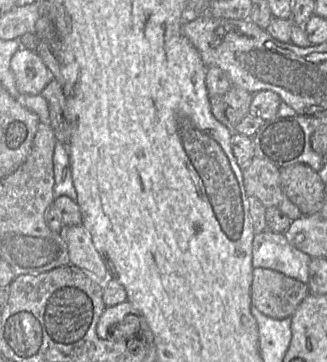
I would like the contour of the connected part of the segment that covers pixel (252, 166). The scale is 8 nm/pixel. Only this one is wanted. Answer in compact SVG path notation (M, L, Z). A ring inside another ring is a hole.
M254 156L243 170L245 190L266 207L276 207L292 221L304 214L284 194L280 185L280 168L274 163Z

